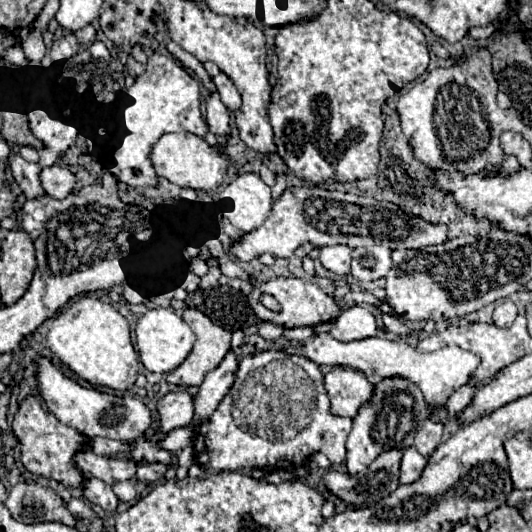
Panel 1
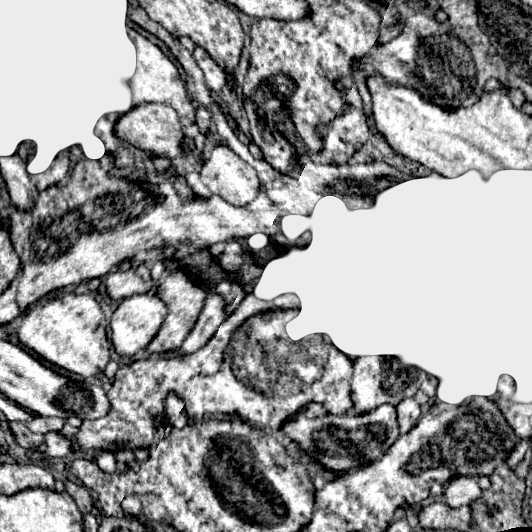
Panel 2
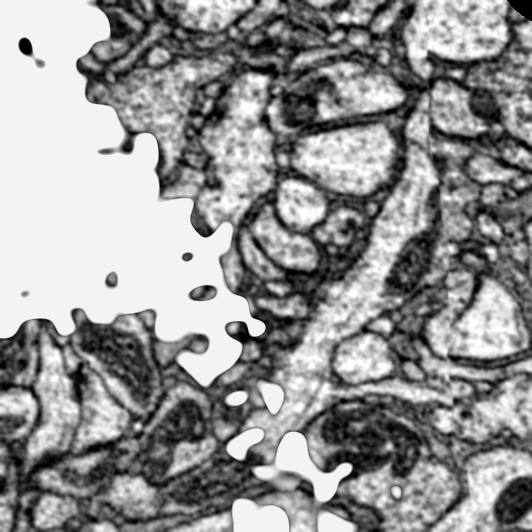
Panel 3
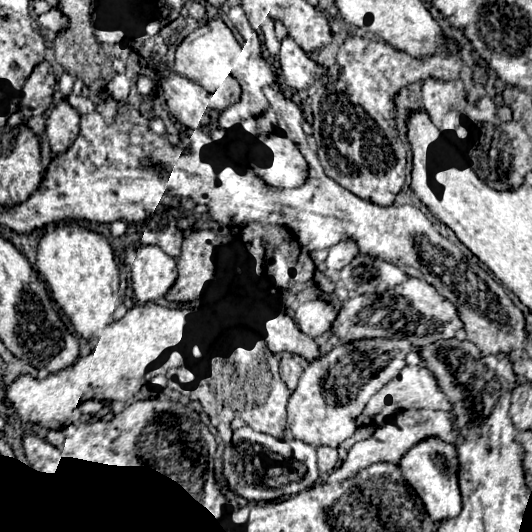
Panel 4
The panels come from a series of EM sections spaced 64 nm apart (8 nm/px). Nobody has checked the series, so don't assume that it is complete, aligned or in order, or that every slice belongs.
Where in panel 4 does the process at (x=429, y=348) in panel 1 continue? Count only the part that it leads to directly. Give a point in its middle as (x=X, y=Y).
(x=411, y=390)

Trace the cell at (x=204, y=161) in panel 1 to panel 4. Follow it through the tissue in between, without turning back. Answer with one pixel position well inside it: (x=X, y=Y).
(x=193, y=106)

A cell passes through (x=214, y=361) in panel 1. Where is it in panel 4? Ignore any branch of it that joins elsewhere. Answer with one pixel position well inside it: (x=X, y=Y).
(x=197, y=261)

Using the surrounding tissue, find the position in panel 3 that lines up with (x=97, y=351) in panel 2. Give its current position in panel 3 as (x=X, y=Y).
(x=310, y=163)

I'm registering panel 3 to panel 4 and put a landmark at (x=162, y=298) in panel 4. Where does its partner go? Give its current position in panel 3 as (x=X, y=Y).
(x=270, y=203)

